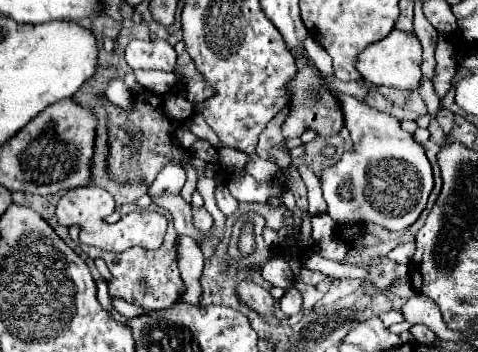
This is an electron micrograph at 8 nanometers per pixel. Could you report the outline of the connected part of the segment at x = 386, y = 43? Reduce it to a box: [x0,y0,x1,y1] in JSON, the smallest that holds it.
[355,28,421,90]

